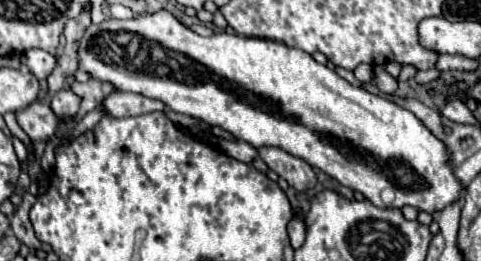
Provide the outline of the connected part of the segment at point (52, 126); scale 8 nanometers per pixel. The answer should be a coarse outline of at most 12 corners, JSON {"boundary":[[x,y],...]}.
{"boundary":[[47,82],[30,108],[16,112],[32,140],[48,140],[64,120],[52,112]]}

